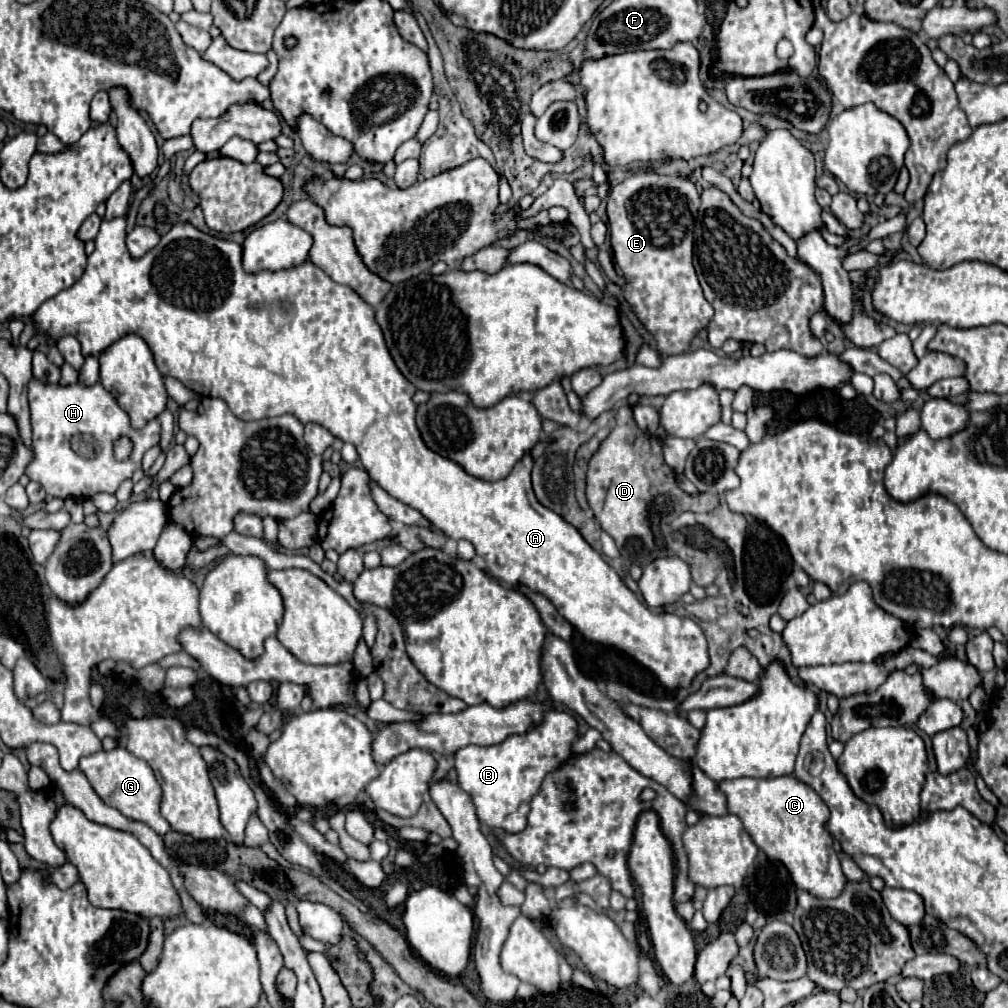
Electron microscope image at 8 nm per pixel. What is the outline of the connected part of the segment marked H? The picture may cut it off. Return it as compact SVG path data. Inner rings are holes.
M32 378L28 398L36 458L26 468L26 476L42 484L50 496L88 500L100 492L114 494L118 486L132 478L132 474L142 466L144 452L160 442L158 418L150 420L140 430L132 428L126 412L118 406L118 402L114 402L114 396L106 392L100 382L88 388L82 384L42 384ZM122 436L132 442L132 454L128 460L114 458L114 442Z

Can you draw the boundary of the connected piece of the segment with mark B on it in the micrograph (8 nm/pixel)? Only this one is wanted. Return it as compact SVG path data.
M552 710L534 730L514 734L498 746L466 746L458 750L454 754L458 784L472 796L480 824L490 830L504 830L506 834L522 832L526 828L532 796L540 792L544 778L572 756L576 734L576 720L568 712Z

